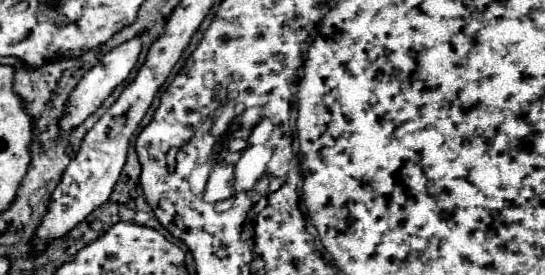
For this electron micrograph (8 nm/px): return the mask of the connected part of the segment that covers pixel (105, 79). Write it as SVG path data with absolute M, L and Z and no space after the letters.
M135 37L131 41L121 43L119 47L111 49L107 55L103 55L103 59L83 75L83 79L77 83L77 87L71 91L71 95L67 99L65 115L59 119L59 127L63 133L69 133L69 131L73 131L73 127L79 127L93 111L97 111L101 107L101 103L111 95L111 91L129 77L131 69L137 63L137 55L141 51L141 45L143 45L141 37Z

